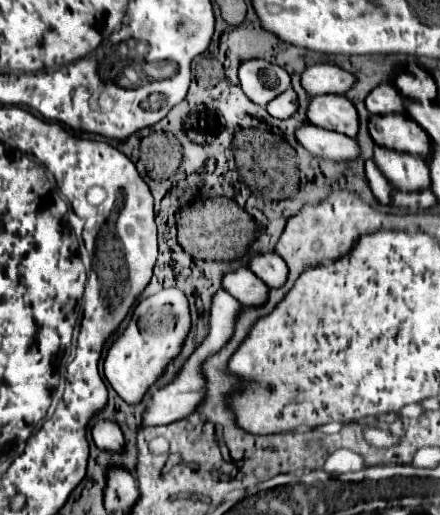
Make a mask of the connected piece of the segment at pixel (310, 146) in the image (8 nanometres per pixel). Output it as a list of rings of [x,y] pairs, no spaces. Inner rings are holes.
[[[304,124],[296,128],[296,140],[308,152],[316,156],[326,156],[328,160],[342,162],[342,160],[352,160],[354,156],[358,156],[358,144],[354,144],[354,138],[318,128],[314,124]]]

